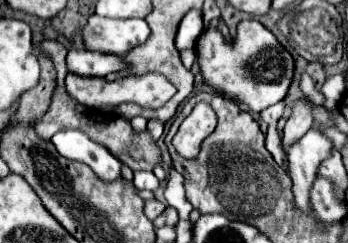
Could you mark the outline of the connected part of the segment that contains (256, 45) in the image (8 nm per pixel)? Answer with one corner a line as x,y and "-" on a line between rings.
256,19
242,21
238,25
238,37
232,43
226,43
216,29
202,33
196,51
204,81
224,95
244,101
256,113
288,95
294,79
294,57
286,47
282,47
276,35

